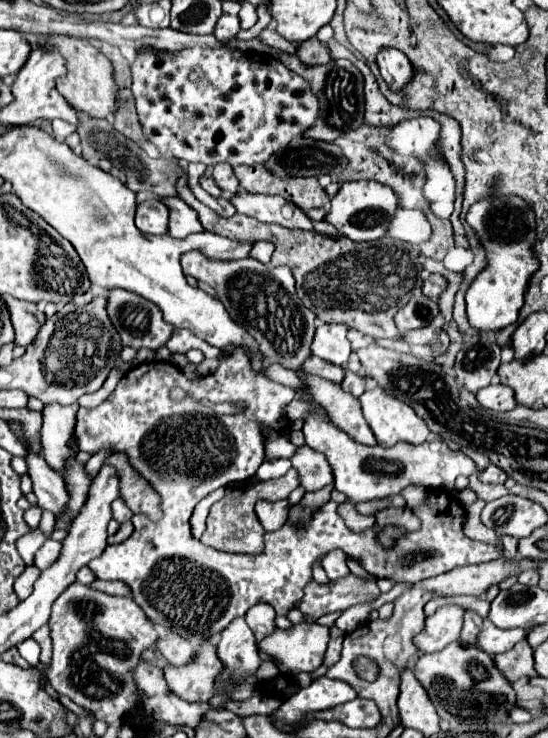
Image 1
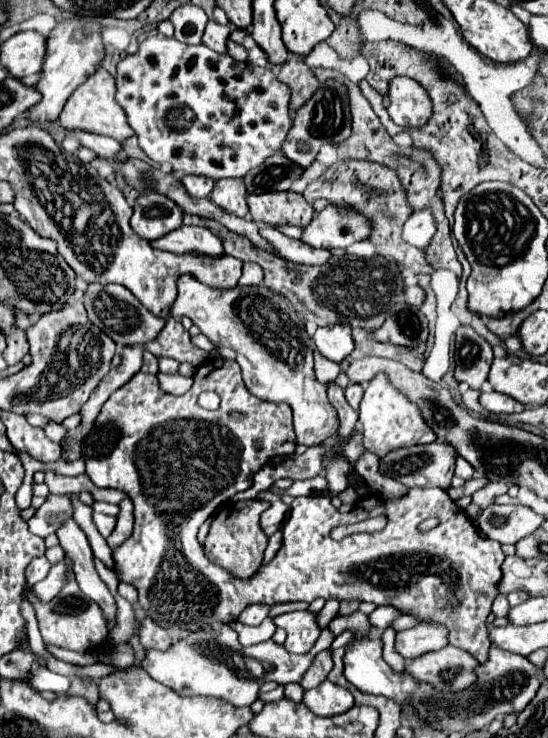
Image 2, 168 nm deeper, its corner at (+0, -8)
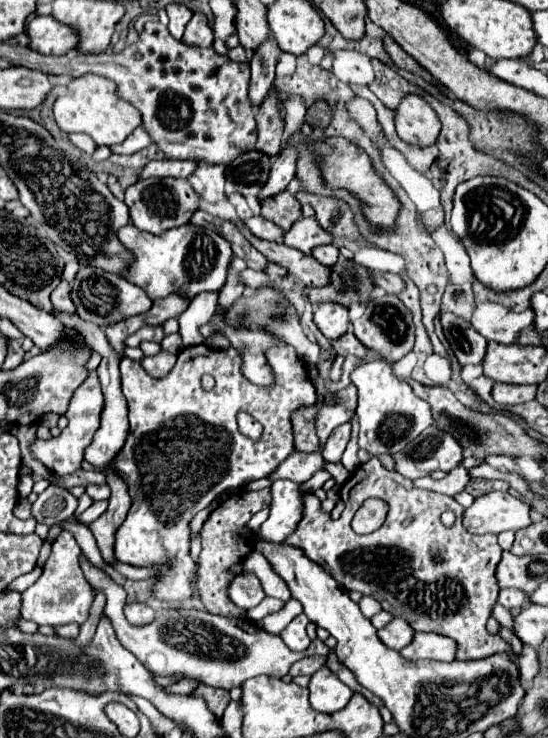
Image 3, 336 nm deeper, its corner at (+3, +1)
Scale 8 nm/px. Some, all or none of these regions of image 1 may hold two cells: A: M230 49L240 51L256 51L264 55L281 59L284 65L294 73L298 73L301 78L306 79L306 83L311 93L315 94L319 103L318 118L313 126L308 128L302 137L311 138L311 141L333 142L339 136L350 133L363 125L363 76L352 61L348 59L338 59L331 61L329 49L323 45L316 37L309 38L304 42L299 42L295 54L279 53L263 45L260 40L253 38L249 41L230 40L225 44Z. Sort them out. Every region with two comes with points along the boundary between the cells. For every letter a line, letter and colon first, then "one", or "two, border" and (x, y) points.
A: two, border (294, 56), (303, 65), (308, 67), (330, 61)

